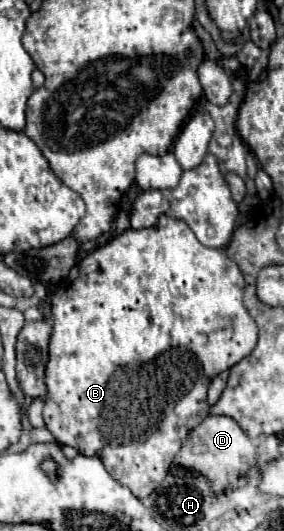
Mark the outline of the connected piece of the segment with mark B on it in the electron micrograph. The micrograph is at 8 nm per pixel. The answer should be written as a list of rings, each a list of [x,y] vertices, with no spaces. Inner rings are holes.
[[[161,215],[159,219],[163,219],[163,221],[159,221],[157,227],[153,227],[153,229],[141,229],[141,231],[127,229],[119,237],[115,237],[107,244],[97,247],[88,253],[83,261],[71,269],[67,278],[68,283],[58,285],[57,290],[51,297],[53,333],[51,333],[51,343],[49,343],[49,361],[47,361],[47,369],[45,369],[47,429],[53,433],[57,443],[75,447],[81,455],[99,457],[103,461],[107,473],[117,483],[129,487],[131,493],[139,499],[151,495],[153,489],[157,489],[157,485],[161,485],[161,481],[169,473],[173,457],[175,457],[177,449],[181,449],[181,443],[185,441],[187,433],[207,417],[207,413],[209,413],[207,387],[211,383],[209,377],[215,377],[221,371],[233,367],[235,363],[245,359],[257,345],[257,325],[243,307],[243,285],[245,285],[245,281],[243,281],[243,275],[241,275],[237,263],[227,257],[225,249],[213,249],[213,247],[201,245],[197,241],[197,237],[193,235],[193,231],[185,225],[185,221],[173,219],[173,217],[167,217],[167,215]],[[197,301],[219,301],[219,327],[215,331],[209,331],[209,333],[201,331],[203,329],[203,327],[199,327],[201,315],[197,315],[197,317],[193,315],[193,311],[197,309]]]

